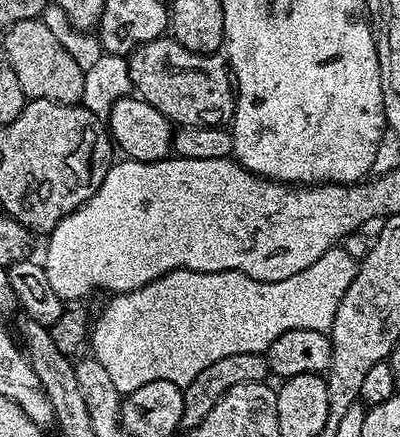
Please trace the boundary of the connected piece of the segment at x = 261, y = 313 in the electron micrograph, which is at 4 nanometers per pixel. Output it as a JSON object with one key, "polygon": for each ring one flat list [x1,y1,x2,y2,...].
{"polygon":[[336,245,330,247,321,258,313,261,309,269,301,273,293,273,293,277,285,277,285,281,269,281,262,283,253,277,243,275,240,271,170,271,161,278,154,279,152,283,145,284,144,287,138,287,136,291,125,291,114,296,115,299,103,312,99,319,93,323,93,347,95,343,94,354,101,357,101,362,105,365,105,373,113,377,113,385,118,389,120,396,126,397,132,395,138,387,150,388,151,383,179,383,185,385,205,369,205,365,213,365,213,361,221,361,221,357,233,357,233,353,265,353,281,333,289,333,289,329,317,329,318,331,330,332,333,325,333,317,337,317,337,305,341,305,341,297,345,297,345,289,353,285,353,277,357,266,356,256,351,256,349,252,342,251,342,246]]}

